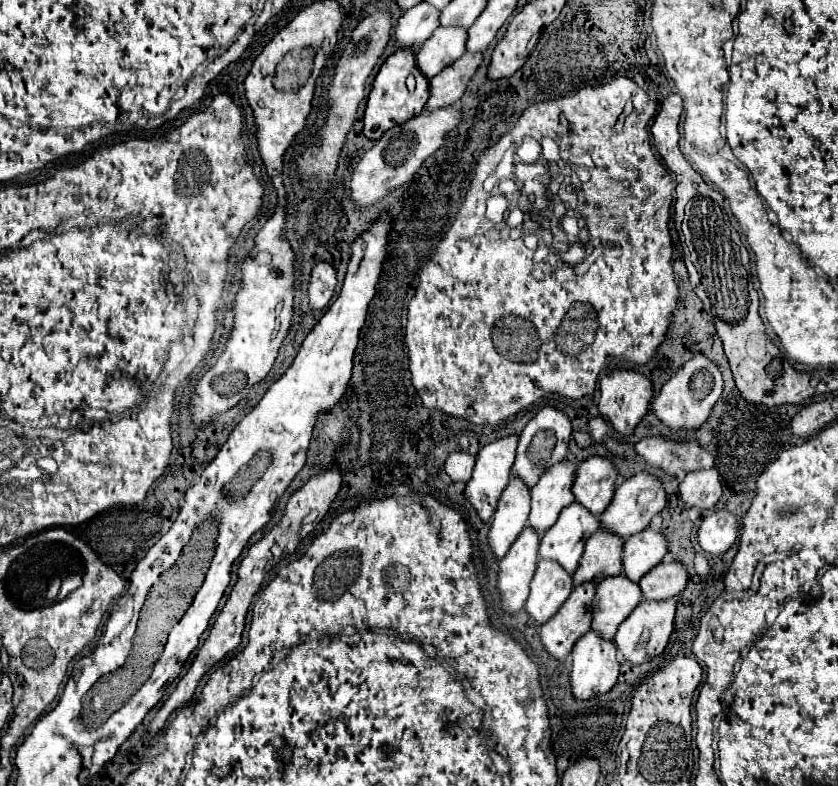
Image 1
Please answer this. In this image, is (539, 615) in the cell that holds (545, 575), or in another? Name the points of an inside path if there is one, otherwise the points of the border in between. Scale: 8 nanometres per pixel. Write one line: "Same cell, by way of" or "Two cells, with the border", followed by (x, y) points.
Same cell, by way of (537, 613)

